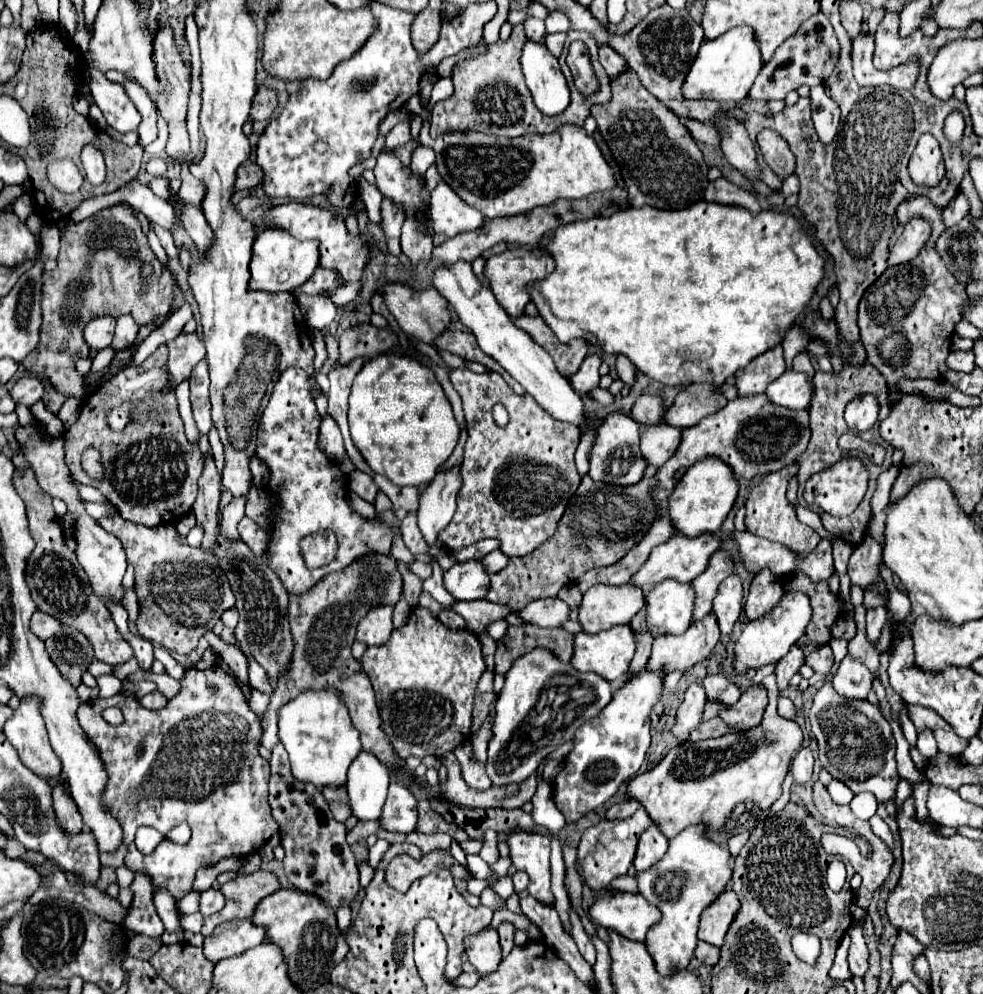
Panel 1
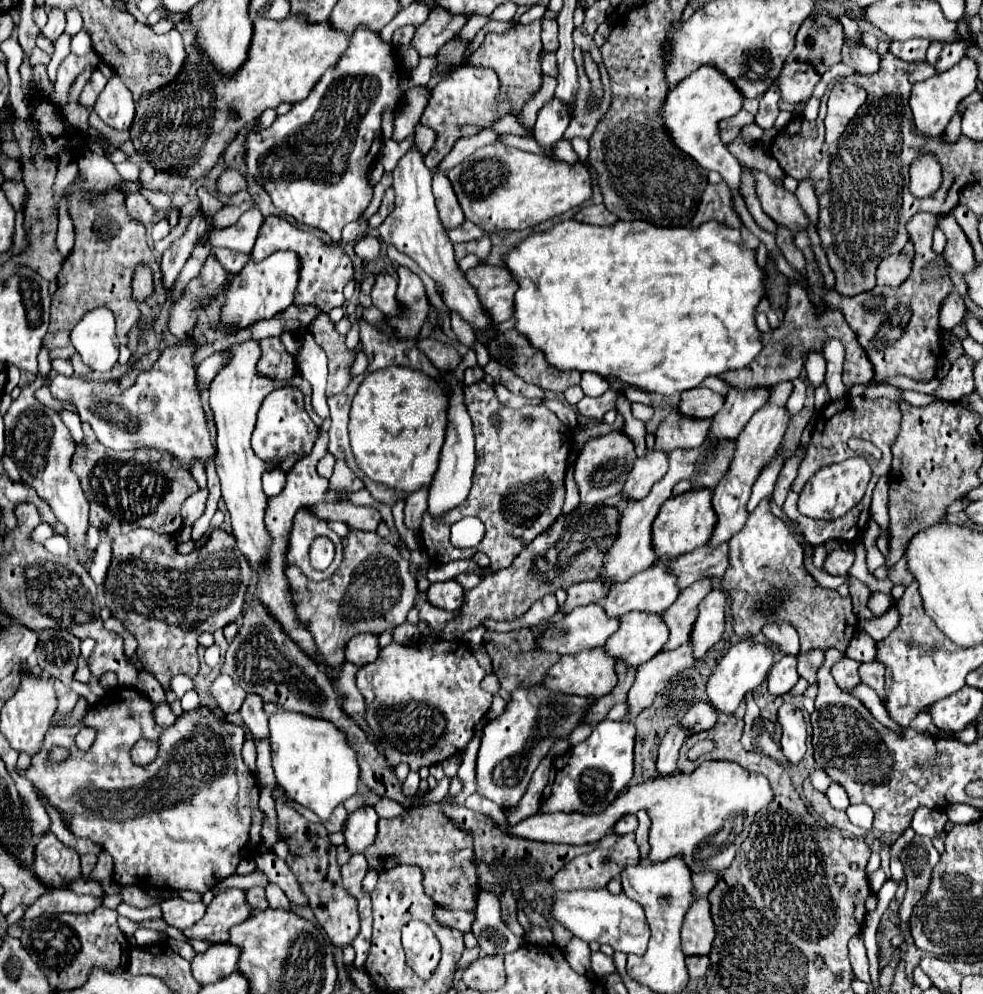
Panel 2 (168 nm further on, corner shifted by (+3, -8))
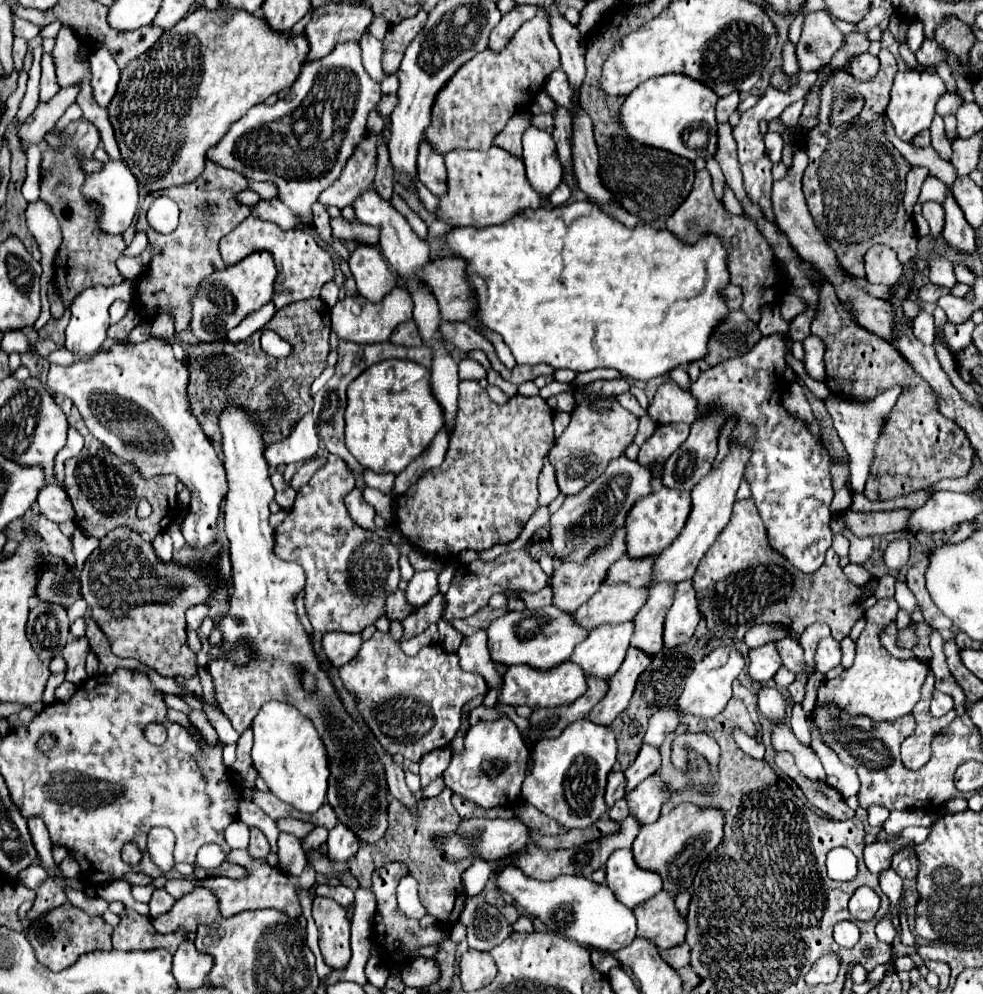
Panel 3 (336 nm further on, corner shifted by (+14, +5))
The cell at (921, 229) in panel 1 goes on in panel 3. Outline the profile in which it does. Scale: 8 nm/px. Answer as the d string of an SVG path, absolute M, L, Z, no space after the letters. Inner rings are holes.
M872 245L864 255L866 277L870 283L894 285L902 275L902 263L896 257L896 251L886 245Z

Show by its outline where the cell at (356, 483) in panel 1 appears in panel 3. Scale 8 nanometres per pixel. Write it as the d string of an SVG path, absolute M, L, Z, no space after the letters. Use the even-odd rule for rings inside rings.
M354 489L352 493L346 495L346 509L348 509L352 521L360 523L362 527L374 529L374 507L364 501L360 489Z

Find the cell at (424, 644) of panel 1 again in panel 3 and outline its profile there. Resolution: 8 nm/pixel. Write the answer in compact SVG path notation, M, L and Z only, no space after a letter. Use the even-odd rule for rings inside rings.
M380 631L362 643L358 655L340 667L338 675L346 689L356 693L360 715L382 747L410 761L420 761L424 753L450 745L460 729L464 705L488 689L484 677L464 673L456 653L440 649L440 643L426 645L416 657L408 657L390 633Z

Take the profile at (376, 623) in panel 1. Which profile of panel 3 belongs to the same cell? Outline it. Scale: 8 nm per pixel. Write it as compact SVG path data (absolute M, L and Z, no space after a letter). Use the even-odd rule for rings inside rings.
M326 633L322 637L324 653L330 659L330 663L336 665L336 669L354 659L360 645L362 645L360 633Z

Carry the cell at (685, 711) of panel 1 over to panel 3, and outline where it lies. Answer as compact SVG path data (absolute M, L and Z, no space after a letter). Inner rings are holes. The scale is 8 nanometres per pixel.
M642 745L636 761L632 763L632 767L628 767L624 771L626 779L628 779L628 791L634 789L640 781L644 781L646 777L654 775L660 767L660 751L652 749L652 745Z

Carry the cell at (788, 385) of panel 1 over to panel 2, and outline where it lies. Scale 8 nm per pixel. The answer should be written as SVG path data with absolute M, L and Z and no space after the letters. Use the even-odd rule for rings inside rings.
M767 404L751 416L747 426L743 428L743 434L739 434L737 448L735 448L733 460L729 464L729 470L723 474L719 484L713 488L711 504L713 504L713 510L717 514L717 524L715 524L713 536L709 540L709 546L719 546L723 542L729 542L733 538L733 534L737 534L745 526L747 516L749 516L747 514L747 502L751 496L751 488L753 488L755 480L759 478L759 474L763 472L765 464L775 456L775 452L783 440L783 434L787 430L787 424L789 424L787 408Z

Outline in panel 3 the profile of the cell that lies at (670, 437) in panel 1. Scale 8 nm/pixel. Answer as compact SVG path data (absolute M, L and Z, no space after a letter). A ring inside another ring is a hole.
M626 455L610 461L610 465L606 467L606 471L594 479L586 489L582 489L578 495L566 497L564 505L552 513L550 519L550 537L552 537L552 547L554 547L554 555L562 557L564 561L576 561L582 563L590 551L598 545L604 545L608 541L608 537L612 535L612 531L624 523L624 517L628 515L628 511L632 509L632 505L646 497L652 487L650 487L652 475L650 469L646 465L640 465L638 461L628 459ZM600 505L600 511L604 511L604 515L600 517L600 521L592 521L592 525L588 527L584 517Z

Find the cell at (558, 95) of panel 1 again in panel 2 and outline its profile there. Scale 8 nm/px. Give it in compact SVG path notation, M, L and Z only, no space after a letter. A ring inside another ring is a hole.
M553 98L551 102L547 102L541 108L535 128L533 128L533 138L543 148L547 158L555 158L553 148L563 138L567 126L569 126L569 114L567 114L567 106L563 102Z

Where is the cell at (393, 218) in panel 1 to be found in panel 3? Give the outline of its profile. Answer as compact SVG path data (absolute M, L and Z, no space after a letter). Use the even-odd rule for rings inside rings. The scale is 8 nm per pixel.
M378 143L378 173L374 179L374 189L380 191L380 197L384 195L386 199L392 199L392 165L388 159L388 149L386 145Z

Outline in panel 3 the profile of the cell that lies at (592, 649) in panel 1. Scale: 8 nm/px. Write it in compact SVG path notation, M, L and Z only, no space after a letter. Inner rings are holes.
M564 661L556 665L556 669L532 669L530 665L512 665L504 677L502 677L504 689L498 697L500 703L508 705L538 705L538 707L556 707L556 705L568 705L576 701L586 685L584 673L580 673L578 665L572 665L572 661Z

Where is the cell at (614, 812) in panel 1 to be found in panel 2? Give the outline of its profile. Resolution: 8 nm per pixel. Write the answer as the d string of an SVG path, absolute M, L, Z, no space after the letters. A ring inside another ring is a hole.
M635 814L623 816L623 818L615 824L615 828L613 828L615 834L629 834L629 832L635 832L635 830L637 830L637 818L635 818Z

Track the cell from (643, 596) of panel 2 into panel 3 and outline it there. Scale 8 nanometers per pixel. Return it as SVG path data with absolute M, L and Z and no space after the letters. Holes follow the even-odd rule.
M602 585L576 613L576 621L594 629L604 623L622 623L636 617L648 599L648 589L632 589L632 585Z

